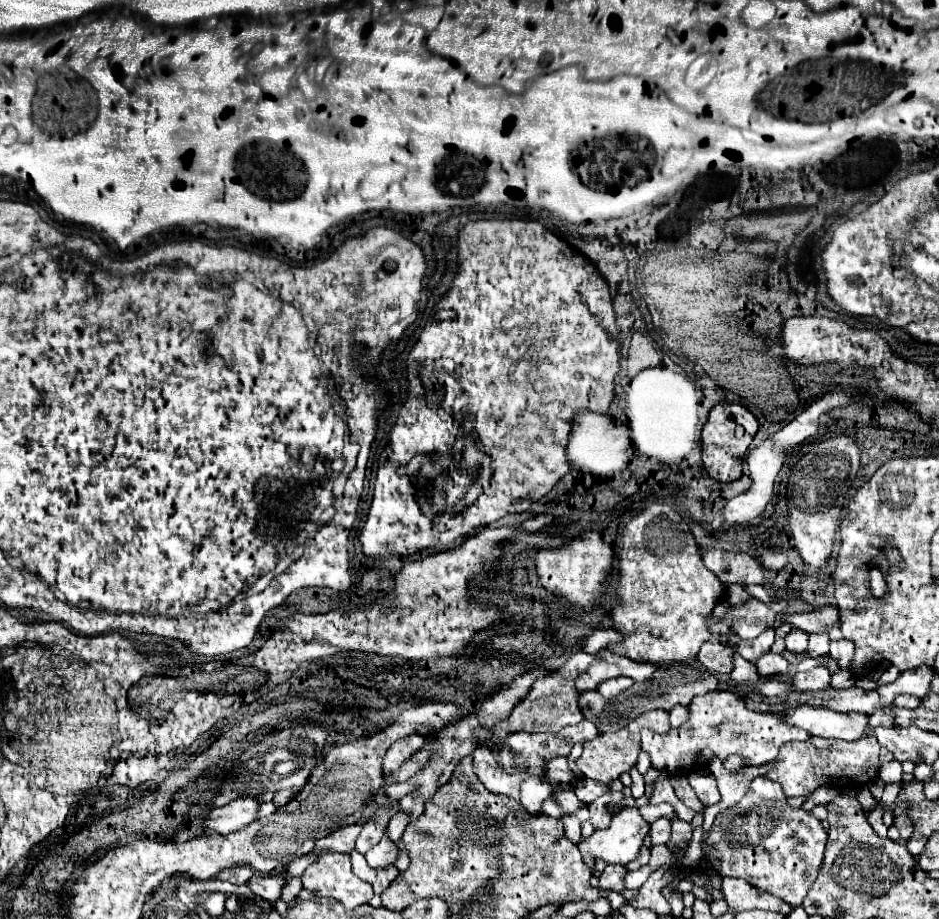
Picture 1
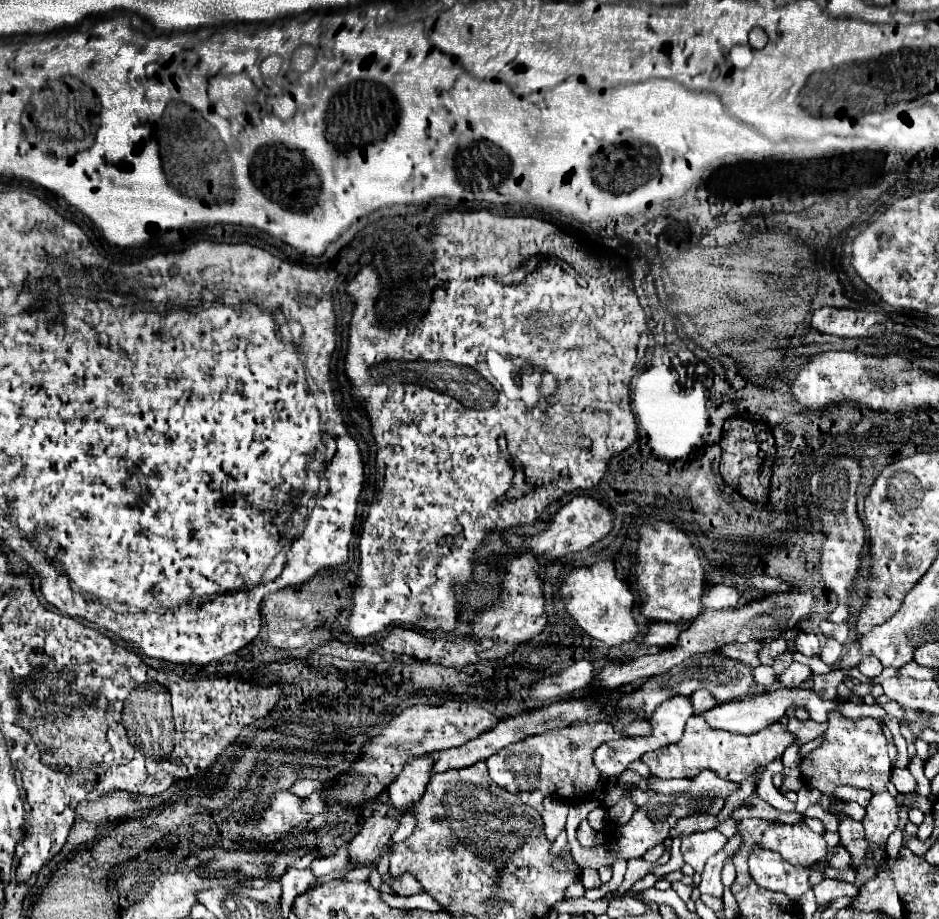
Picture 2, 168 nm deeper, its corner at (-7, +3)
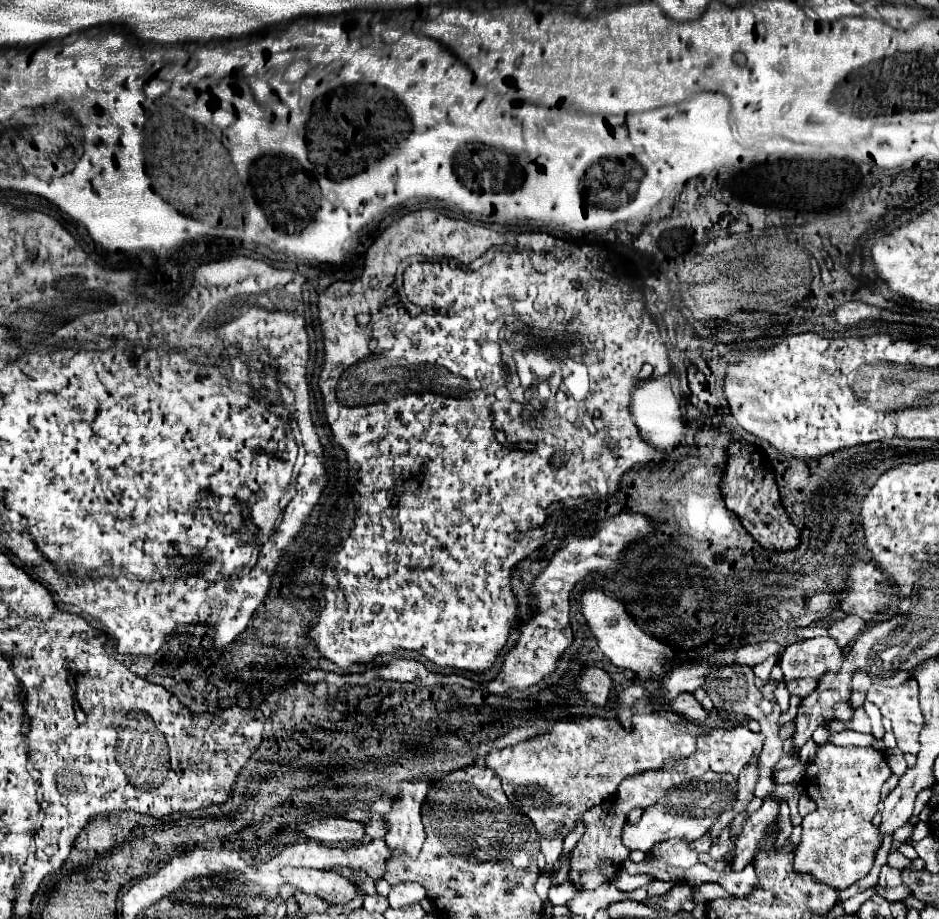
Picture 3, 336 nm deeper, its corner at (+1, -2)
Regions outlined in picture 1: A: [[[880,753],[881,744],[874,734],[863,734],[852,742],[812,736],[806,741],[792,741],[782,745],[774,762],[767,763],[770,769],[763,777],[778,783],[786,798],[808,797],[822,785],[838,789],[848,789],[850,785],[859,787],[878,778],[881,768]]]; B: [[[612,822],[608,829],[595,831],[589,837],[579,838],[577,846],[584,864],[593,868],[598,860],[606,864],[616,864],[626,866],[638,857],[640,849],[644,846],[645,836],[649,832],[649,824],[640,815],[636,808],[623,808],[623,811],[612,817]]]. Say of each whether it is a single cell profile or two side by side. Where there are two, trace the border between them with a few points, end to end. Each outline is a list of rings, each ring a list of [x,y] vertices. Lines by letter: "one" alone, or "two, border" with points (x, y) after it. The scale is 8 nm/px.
A: one
B: one

